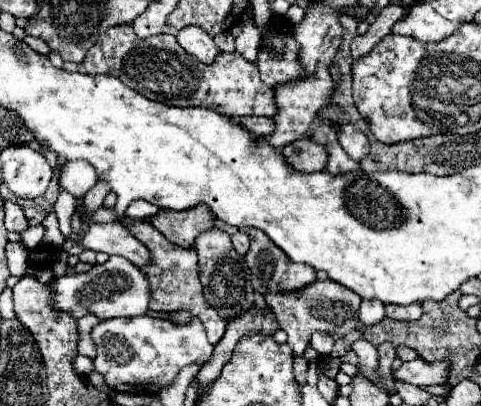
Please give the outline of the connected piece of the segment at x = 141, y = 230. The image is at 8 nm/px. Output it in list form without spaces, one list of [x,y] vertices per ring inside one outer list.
[[[122,217],[122,221],[128,225],[128,229],[132,231],[132,235],[136,239],[140,239],[150,249],[150,253],[152,253],[152,263],[146,265],[146,267],[142,267],[142,271],[150,279],[150,289],[152,289],[150,309],[152,311],[180,311],[180,309],[190,311],[192,315],[196,315],[204,323],[204,329],[208,333],[208,339],[216,345],[222,339],[222,335],[224,335],[226,321],[204,299],[202,285],[200,285],[200,277],[198,277],[196,251],[194,249],[184,249],[184,247],[178,247],[178,245],[170,243],[148,221],[130,221],[128,217]]]

